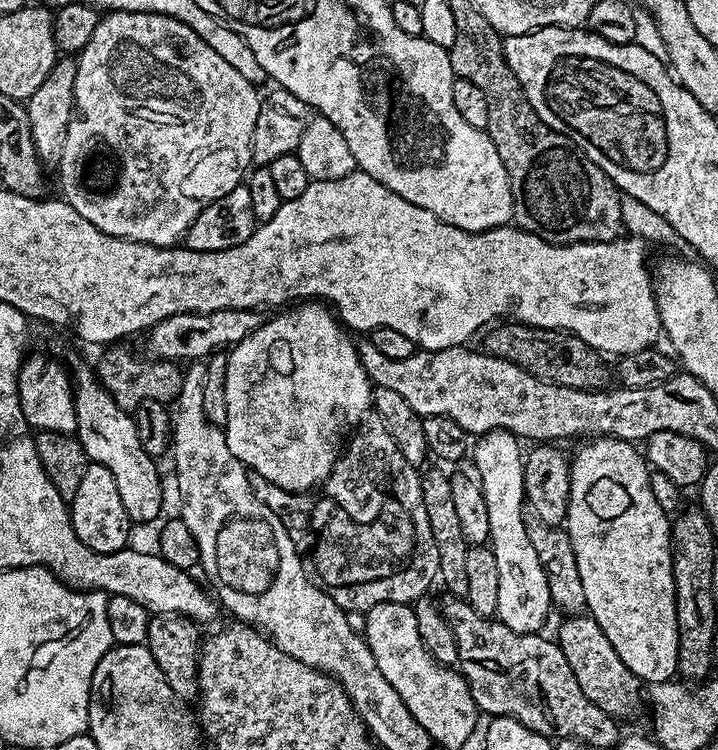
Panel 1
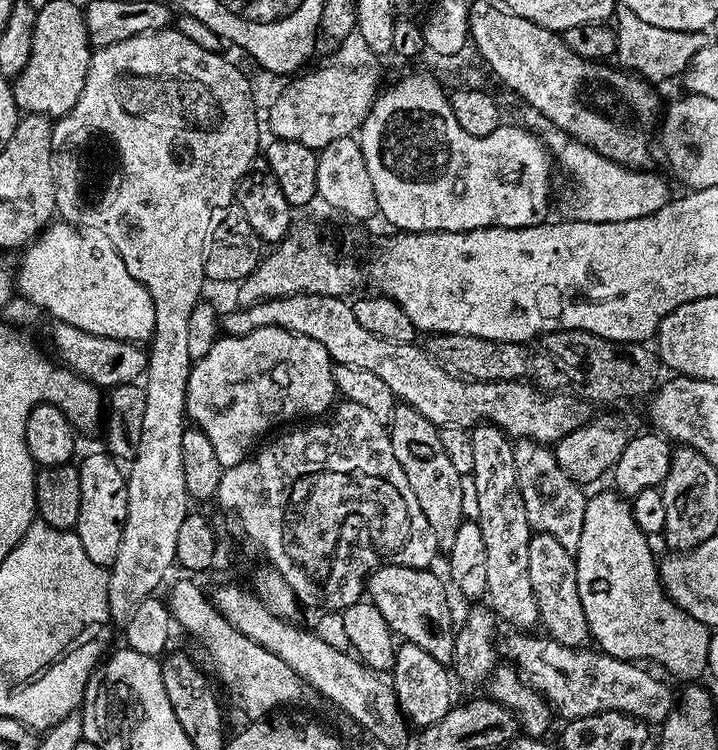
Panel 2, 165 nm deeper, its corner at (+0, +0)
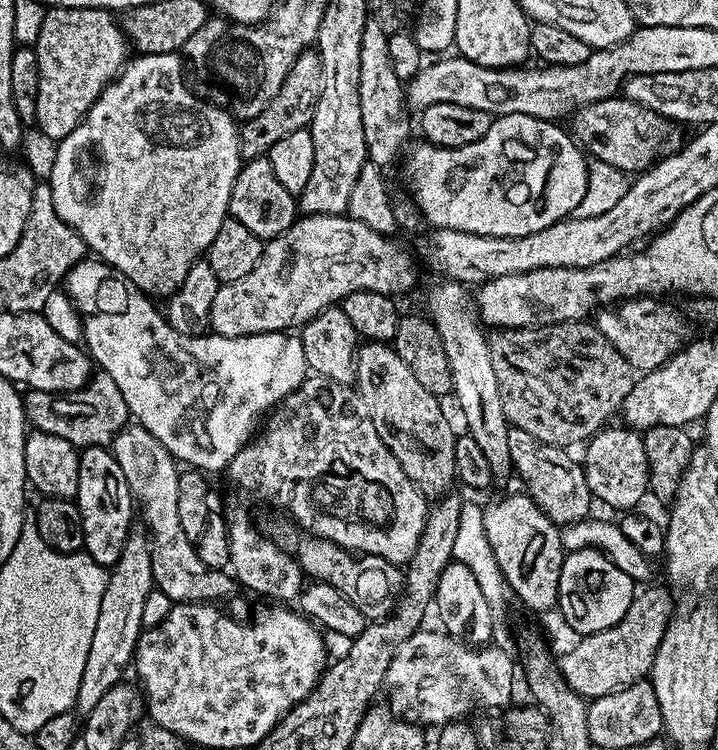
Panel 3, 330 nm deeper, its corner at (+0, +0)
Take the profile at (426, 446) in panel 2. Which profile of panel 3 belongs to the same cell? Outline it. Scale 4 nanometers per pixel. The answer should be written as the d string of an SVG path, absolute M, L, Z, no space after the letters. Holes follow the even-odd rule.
M364 342L356 354L356 383L363 415L374 422L378 438L394 454L398 466L414 482L425 498L440 498L456 480L454 446L457 433L444 413L441 397L430 394L421 386L410 366L398 358L396 349L388 342Z

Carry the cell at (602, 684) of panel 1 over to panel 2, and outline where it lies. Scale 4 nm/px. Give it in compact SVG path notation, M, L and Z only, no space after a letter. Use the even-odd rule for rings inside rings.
M545 532L533 535L530 542L530 586L538 602L540 624L548 631L547 635L562 647L583 649L589 643L590 633L582 598L578 598L576 562L573 553Z

